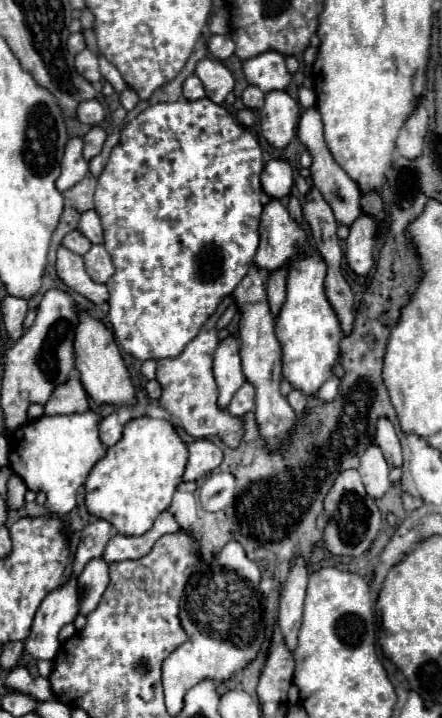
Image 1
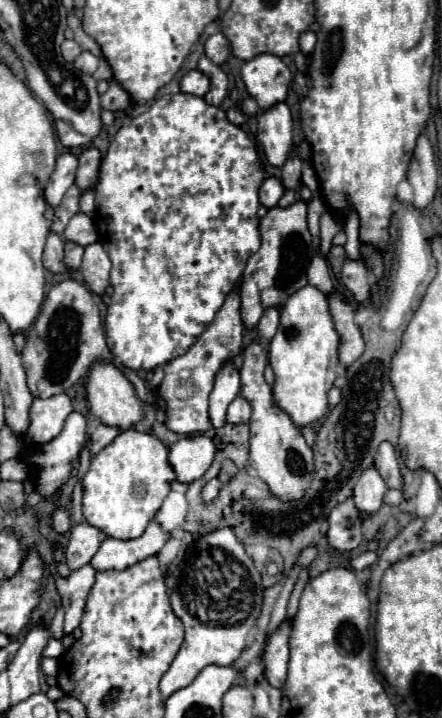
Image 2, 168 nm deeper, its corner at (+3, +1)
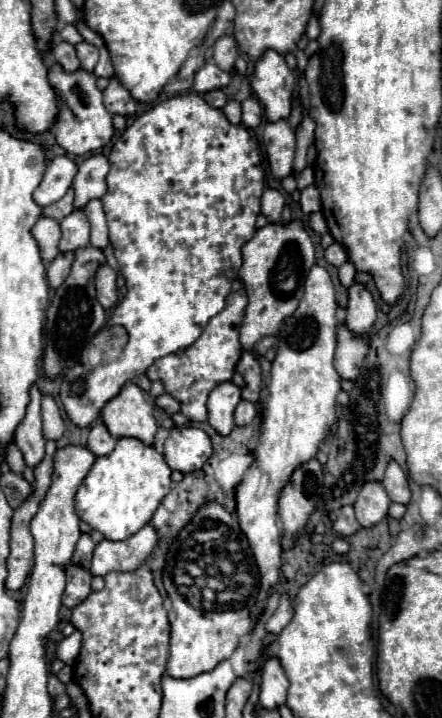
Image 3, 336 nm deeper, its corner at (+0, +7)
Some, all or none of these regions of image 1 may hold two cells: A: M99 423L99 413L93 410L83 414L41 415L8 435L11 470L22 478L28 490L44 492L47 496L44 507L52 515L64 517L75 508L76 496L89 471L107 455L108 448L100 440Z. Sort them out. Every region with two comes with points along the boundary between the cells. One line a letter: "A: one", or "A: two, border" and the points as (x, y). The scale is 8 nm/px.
A: one

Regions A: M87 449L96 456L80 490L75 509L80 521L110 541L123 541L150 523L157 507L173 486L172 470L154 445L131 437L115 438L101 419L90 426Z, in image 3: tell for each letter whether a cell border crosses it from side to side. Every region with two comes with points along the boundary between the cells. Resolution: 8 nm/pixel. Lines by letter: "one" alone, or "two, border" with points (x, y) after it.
A: two, border (118, 438), (109, 452), (96, 457)

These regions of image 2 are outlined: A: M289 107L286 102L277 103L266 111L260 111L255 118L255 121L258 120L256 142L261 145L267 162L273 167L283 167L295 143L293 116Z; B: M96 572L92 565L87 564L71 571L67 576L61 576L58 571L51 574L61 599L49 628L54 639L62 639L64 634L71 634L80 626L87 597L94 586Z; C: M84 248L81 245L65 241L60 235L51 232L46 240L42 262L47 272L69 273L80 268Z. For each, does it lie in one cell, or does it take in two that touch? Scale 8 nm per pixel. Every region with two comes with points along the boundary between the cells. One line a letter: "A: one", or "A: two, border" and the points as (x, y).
A: one
B: two, border (60, 604), (64, 614), (62, 630), (65, 633)
C: two, border (65, 241), (63, 244), (63, 263), (70, 270)

